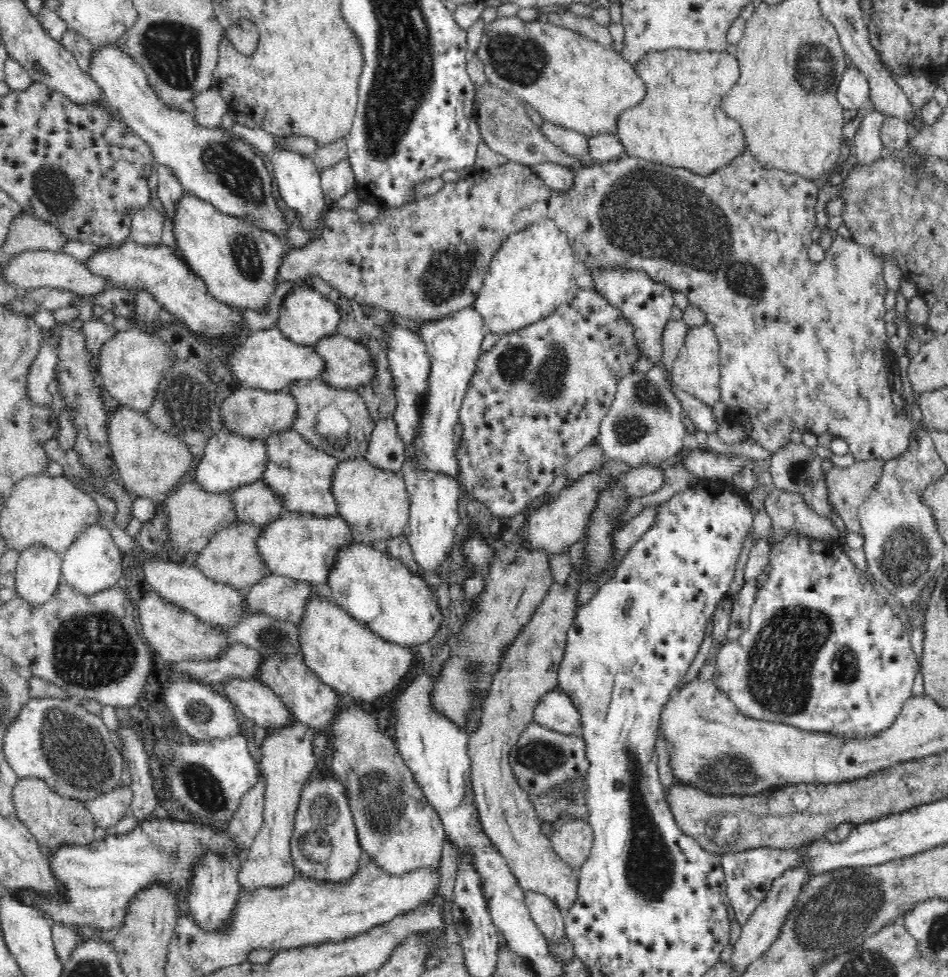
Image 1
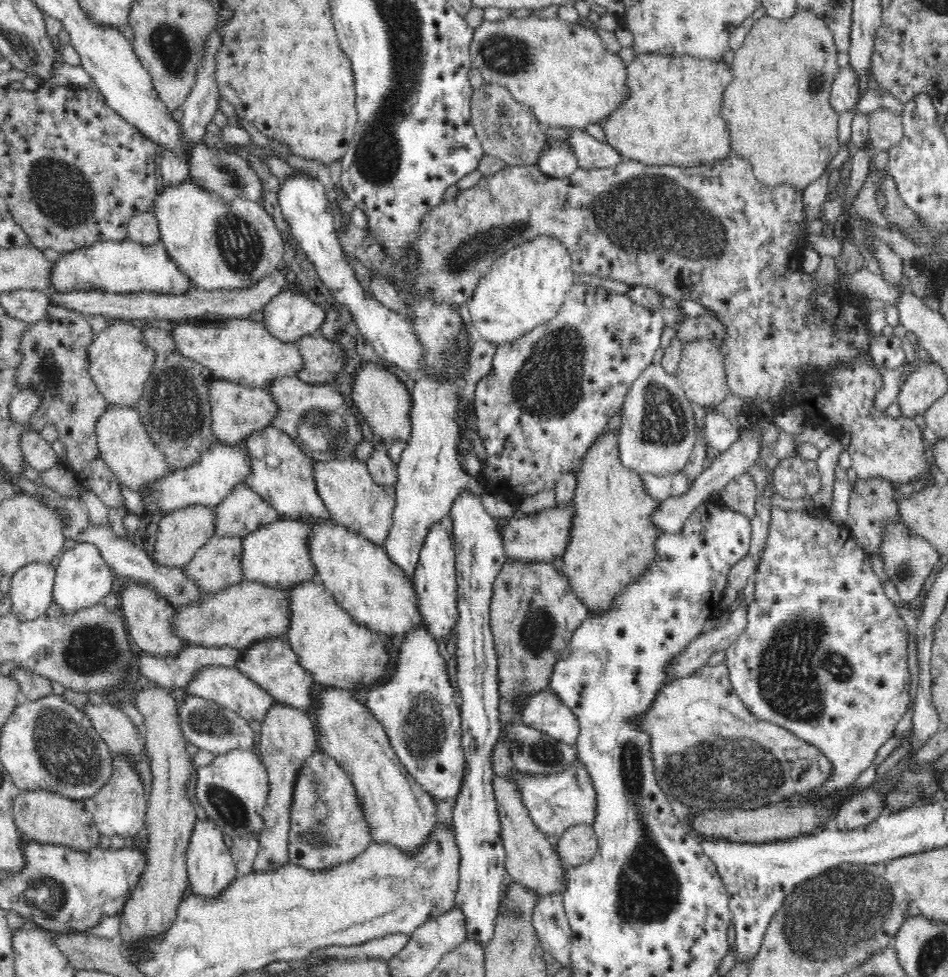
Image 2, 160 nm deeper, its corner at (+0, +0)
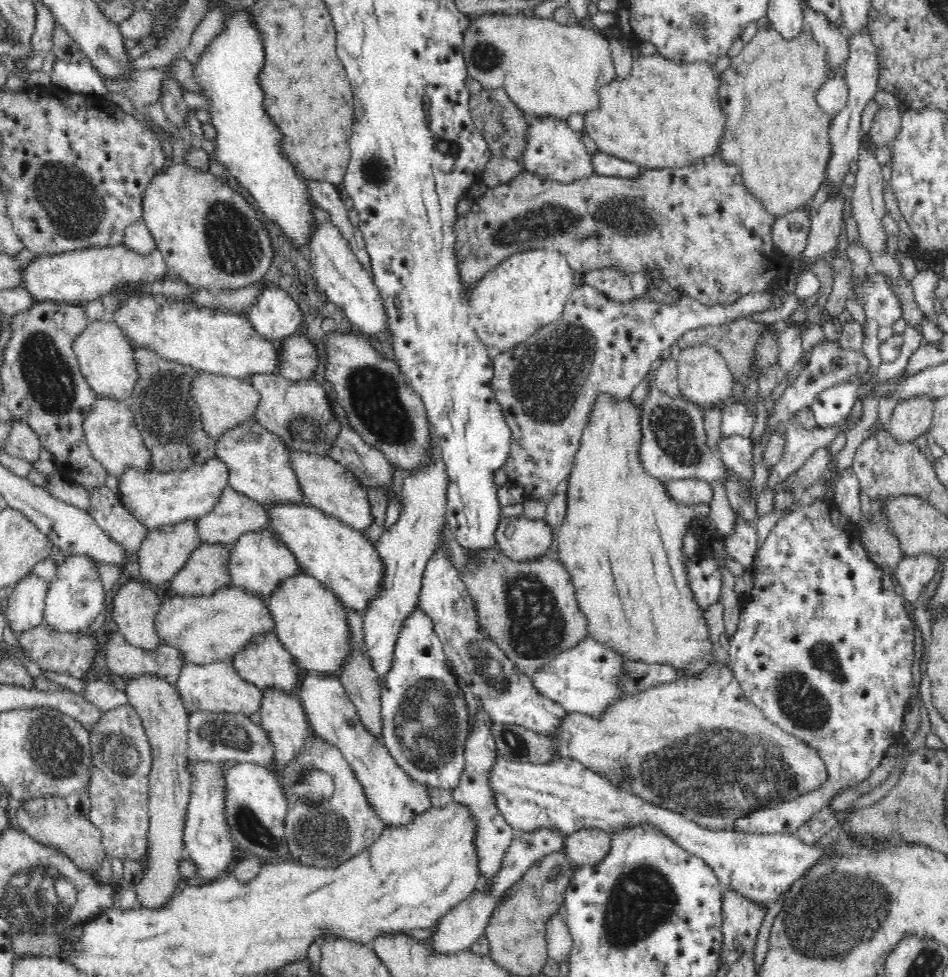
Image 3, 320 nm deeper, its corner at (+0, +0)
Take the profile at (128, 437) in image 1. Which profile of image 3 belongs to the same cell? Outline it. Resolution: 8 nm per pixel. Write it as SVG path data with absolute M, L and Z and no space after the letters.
M100 397L92 406L91 414L83 424L86 442L95 460L117 479L126 474L128 468L148 470L154 467L150 450L145 446L141 432L136 426L135 417L127 403L116 399Z

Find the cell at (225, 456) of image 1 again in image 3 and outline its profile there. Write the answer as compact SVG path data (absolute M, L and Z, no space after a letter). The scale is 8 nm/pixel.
M215 455L184 471L128 468L126 474L118 479L118 493L124 506L132 511L132 515L153 531L167 524L208 514L220 502L224 489L228 488L228 478L230 467Z

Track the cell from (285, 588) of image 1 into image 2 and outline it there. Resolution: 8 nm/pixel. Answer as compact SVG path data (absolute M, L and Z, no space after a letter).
M246 580L239 585L211 594L198 606L176 607L176 634L192 646L225 647L246 650L267 637L285 636L292 618L291 588Z

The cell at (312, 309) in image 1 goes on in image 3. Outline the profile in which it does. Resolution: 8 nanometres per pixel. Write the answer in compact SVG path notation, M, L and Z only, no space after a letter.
M280 288L262 290L258 302L245 316L252 327L264 339L280 348L284 339L292 337L305 324L302 307L292 300L292 296Z

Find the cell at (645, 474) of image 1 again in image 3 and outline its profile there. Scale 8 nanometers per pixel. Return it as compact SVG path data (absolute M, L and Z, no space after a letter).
M696 477L663 481L666 494L680 506L709 504L712 493L708 482Z

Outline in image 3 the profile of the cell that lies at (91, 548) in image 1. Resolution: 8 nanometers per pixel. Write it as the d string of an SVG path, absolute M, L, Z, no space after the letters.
M88 554L67 555L56 566L56 574L49 583L44 620L64 632L88 628L104 610L106 595L97 560Z

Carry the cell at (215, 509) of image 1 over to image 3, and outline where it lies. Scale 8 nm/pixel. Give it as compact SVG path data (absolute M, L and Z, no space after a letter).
M196 517L176 522L176 524L167 524L153 531L150 530L137 551L140 574L144 582L158 585L171 581L174 575L184 568L192 552L202 543L199 535L199 522Z

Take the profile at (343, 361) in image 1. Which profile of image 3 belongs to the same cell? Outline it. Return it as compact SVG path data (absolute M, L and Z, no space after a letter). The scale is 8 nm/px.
M300 332L283 340L280 347L281 360L278 374L292 381L308 381L316 372L318 354L311 348L307 339Z

